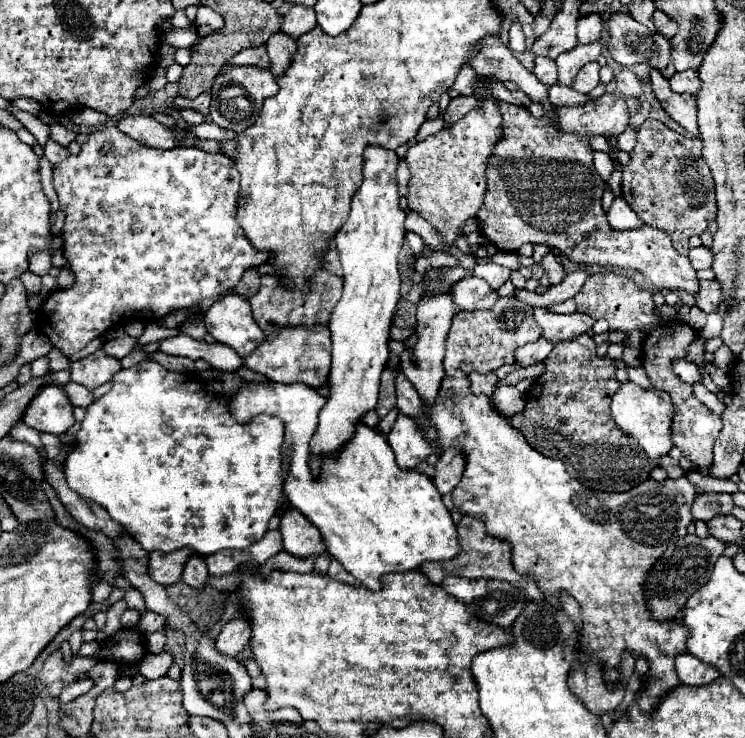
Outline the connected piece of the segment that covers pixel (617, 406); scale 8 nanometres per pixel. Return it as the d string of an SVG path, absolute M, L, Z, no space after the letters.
M624 382L620 386L620 392L614 394L612 398L612 418L616 426L626 432L628 436L636 438L638 444L646 450L648 458L652 460L654 466L660 466L660 458L670 452L672 444L672 418L674 418L674 408L670 402L670 396L660 390L642 390L634 382Z

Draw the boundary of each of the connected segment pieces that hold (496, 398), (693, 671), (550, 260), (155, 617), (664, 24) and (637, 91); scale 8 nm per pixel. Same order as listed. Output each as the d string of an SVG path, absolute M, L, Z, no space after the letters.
M498 386L492 396L492 408L504 418L512 418L524 410L524 394L516 386Z
M688 652L676 656L676 672L678 672L680 682L690 684L690 686L710 684L712 680L720 678L720 672L716 672L716 668L710 668L708 664L704 664L702 660L698 660L696 656Z
M548 252L548 254L544 256L544 260L542 260L542 268L544 268L544 272L548 274L550 284L560 284L560 282L564 280L564 276L566 276L562 264L556 260L556 256L554 256L552 252Z
M147 611L140 620L140 630L145 633L163 631L166 626L166 621L163 616L154 612Z
M656 10L656 12L654 12L652 22L654 22L654 26L658 28L658 32L662 32L666 38L674 36L676 30L678 30L678 24L676 24L674 20L670 20L662 10Z
M624 68L618 76L616 76L616 84L618 84L618 90L626 96L634 96L638 98L642 94L642 82L636 74L632 74L628 68Z

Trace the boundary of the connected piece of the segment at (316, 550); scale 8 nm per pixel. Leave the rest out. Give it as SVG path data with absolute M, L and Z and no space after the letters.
M296 508L282 516L280 532L284 538L284 550L296 558L316 558L320 554L328 554L324 540L320 540L320 532L316 532L314 524L308 522L306 516L302 516Z

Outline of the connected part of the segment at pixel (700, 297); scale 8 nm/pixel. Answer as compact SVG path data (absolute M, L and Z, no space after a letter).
M702 280L700 282L700 292L696 294L696 306L702 308L704 312L716 312L718 310L718 304L722 300L722 286L718 280L712 280L712 282L706 282Z

